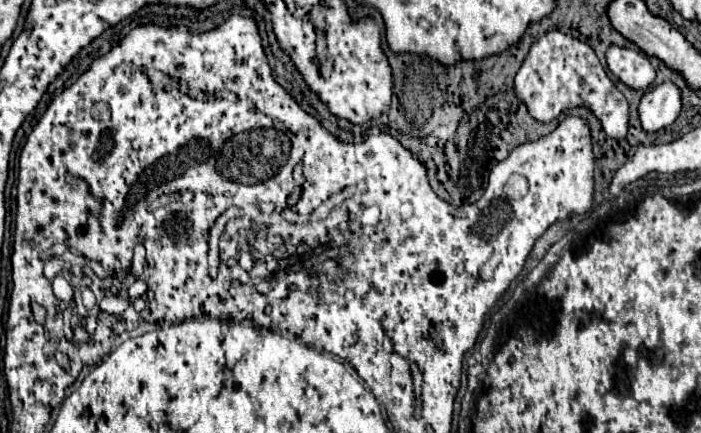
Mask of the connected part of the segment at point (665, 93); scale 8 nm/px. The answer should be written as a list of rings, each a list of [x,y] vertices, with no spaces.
[[[663,81],[661,85],[651,87],[641,97],[639,117],[643,129],[649,133],[671,125],[679,113],[681,113],[681,89],[671,81]]]

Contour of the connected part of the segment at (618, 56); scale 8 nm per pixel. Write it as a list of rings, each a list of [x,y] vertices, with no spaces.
[[[609,47],[605,57],[609,71],[613,75],[625,75],[623,83],[633,89],[647,89],[655,81],[655,69],[651,61],[635,49]]]

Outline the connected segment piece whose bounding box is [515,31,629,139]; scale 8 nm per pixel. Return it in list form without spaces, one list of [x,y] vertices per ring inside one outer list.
[[[547,31],[531,45],[521,69],[517,71],[515,93],[537,121],[551,121],[569,107],[585,105],[597,115],[609,137],[623,139],[627,135],[629,103],[625,95],[609,79],[595,51],[587,43],[561,31]]]

